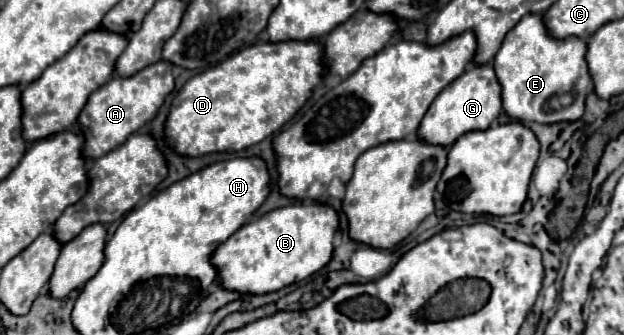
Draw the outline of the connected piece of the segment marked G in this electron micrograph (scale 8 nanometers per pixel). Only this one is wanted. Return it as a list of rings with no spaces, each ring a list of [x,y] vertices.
[[[470,64],[462,76],[458,76],[450,86],[446,86],[436,96],[418,128],[418,138],[430,144],[452,146],[466,132],[486,130],[500,116],[500,112],[502,86],[496,78],[492,64]]]

